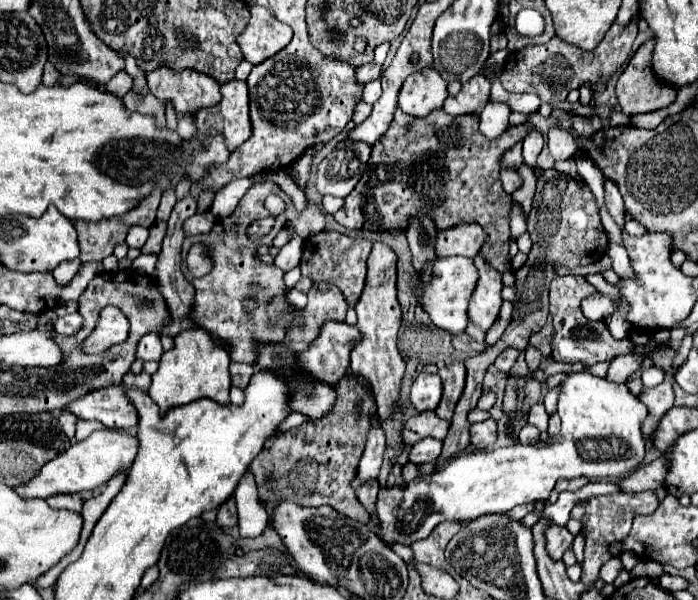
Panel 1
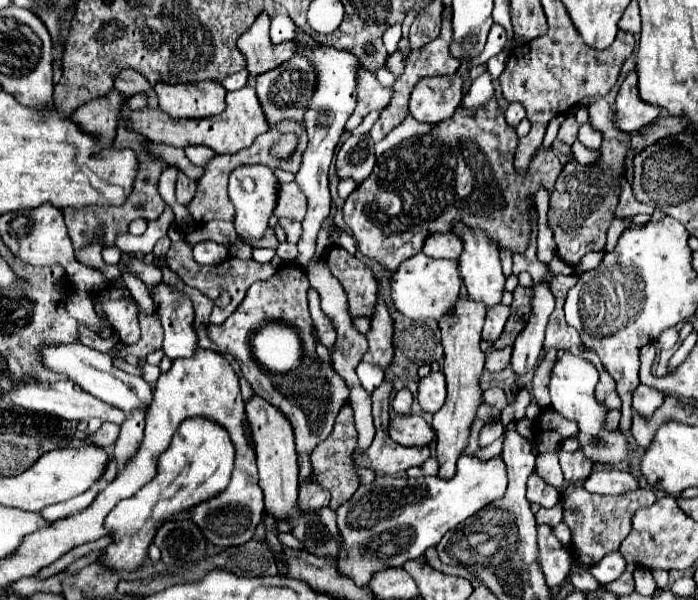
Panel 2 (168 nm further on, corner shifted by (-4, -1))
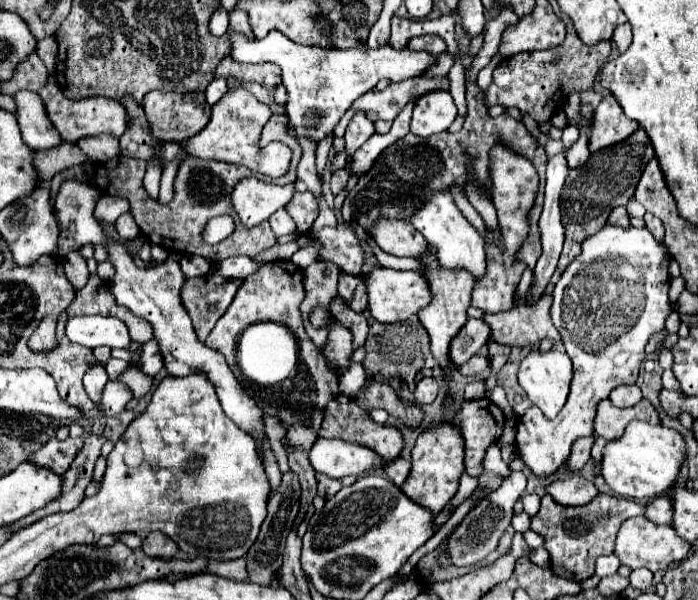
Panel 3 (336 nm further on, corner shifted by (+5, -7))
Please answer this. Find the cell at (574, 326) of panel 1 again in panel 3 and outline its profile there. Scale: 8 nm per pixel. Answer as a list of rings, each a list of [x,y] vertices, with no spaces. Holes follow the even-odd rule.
[[[542,295],[532,307],[518,307],[504,313],[484,313],[482,319],[490,327],[490,339],[500,345],[534,345],[544,337],[560,341],[556,327],[550,321],[550,295]]]

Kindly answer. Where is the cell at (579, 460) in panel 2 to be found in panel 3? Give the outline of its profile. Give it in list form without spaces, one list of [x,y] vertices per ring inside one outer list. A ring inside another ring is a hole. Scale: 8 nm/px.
[[[580,437],[574,445],[572,445],[572,455],[566,461],[570,465],[570,469],[582,469],[586,465],[586,461],[590,459],[590,449],[596,443],[596,437]]]

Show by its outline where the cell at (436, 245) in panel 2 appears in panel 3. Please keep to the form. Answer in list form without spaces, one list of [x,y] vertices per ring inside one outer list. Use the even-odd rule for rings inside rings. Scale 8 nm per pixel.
[[[380,219],[370,231],[376,245],[396,257],[420,257],[426,253],[428,241],[404,219]]]

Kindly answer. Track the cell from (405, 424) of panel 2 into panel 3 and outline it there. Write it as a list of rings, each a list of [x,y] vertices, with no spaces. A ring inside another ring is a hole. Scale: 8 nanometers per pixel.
[[[336,395],[332,401],[326,403],[324,421],[322,421],[322,427],[318,431],[318,437],[338,437],[338,439],[344,439],[344,441],[350,441],[350,443],[364,445],[364,447],[376,451],[382,459],[388,459],[388,461],[394,461],[402,451],[400,431],[396,427],[376,425],[372,421],[372,417],[364,409],[360,409],[354,399],[350,399],[346,395]]]

